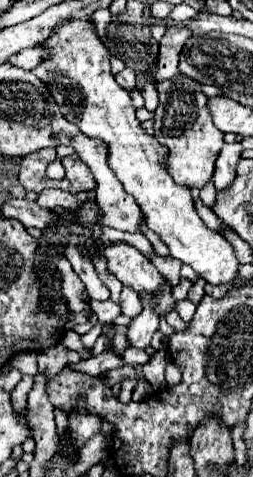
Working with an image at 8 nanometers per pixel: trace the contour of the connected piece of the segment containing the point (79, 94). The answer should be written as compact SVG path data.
M89 17L59 27L47 41L51 57L35 67L35 75L47 83L63 115L71 119L87 137L99 137L109 149L109 167L123 183L125 191L135 197L147 227L153 229L169 247L169 253L185 265L191 265L209 283L231 283L237 277L237 259L233 247L211 231L195 211L191 191L177 185L163 167L167 147L149 135L135 115L129 91L117 85L109 67L109 51L99 39Z

